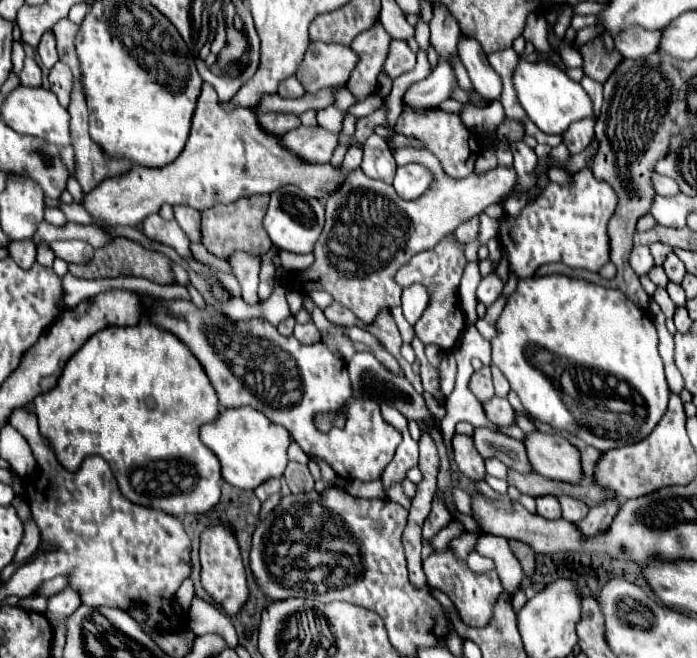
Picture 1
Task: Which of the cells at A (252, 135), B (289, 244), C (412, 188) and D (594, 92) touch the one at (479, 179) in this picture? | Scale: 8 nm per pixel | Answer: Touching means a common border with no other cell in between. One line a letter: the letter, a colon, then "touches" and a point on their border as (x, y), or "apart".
A: touches (332, 193)
B: touches (322, 228)
C: touches (421, 194)
D: apart

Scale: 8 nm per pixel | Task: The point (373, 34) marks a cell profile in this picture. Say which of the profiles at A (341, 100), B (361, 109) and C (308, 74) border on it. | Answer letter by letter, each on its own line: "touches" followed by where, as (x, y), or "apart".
A: touches (351, 92)
B: touches (367, 97)
C: touches (355, 66)

